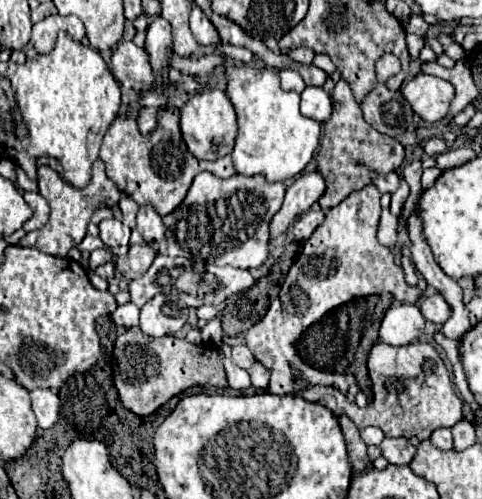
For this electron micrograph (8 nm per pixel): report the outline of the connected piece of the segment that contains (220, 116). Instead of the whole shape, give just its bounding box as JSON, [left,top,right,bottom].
[182,89,238,161]

